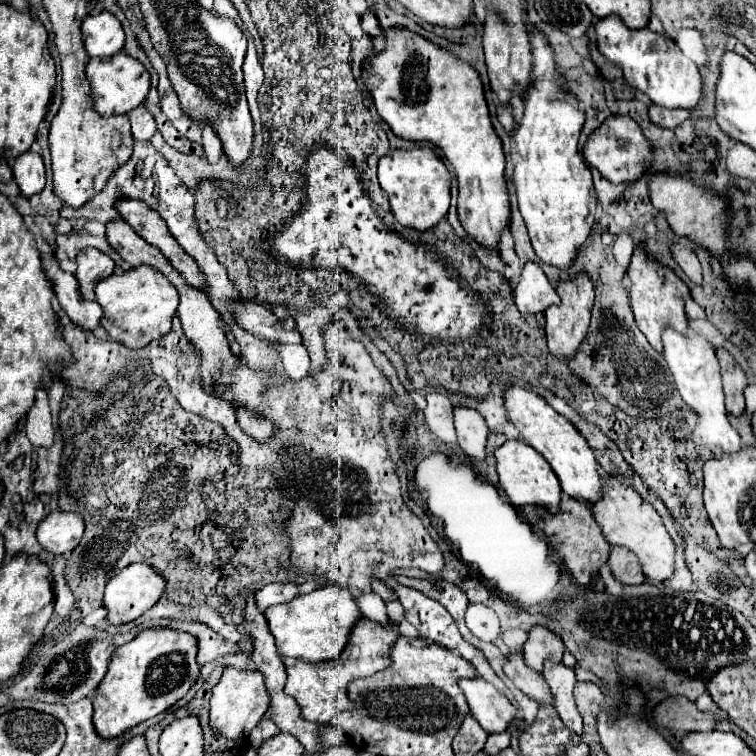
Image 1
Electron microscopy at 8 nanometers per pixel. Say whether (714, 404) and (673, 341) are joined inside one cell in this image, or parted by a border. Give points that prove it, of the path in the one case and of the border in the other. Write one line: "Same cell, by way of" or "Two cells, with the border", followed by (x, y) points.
Same cell, by way of (690, 372)

